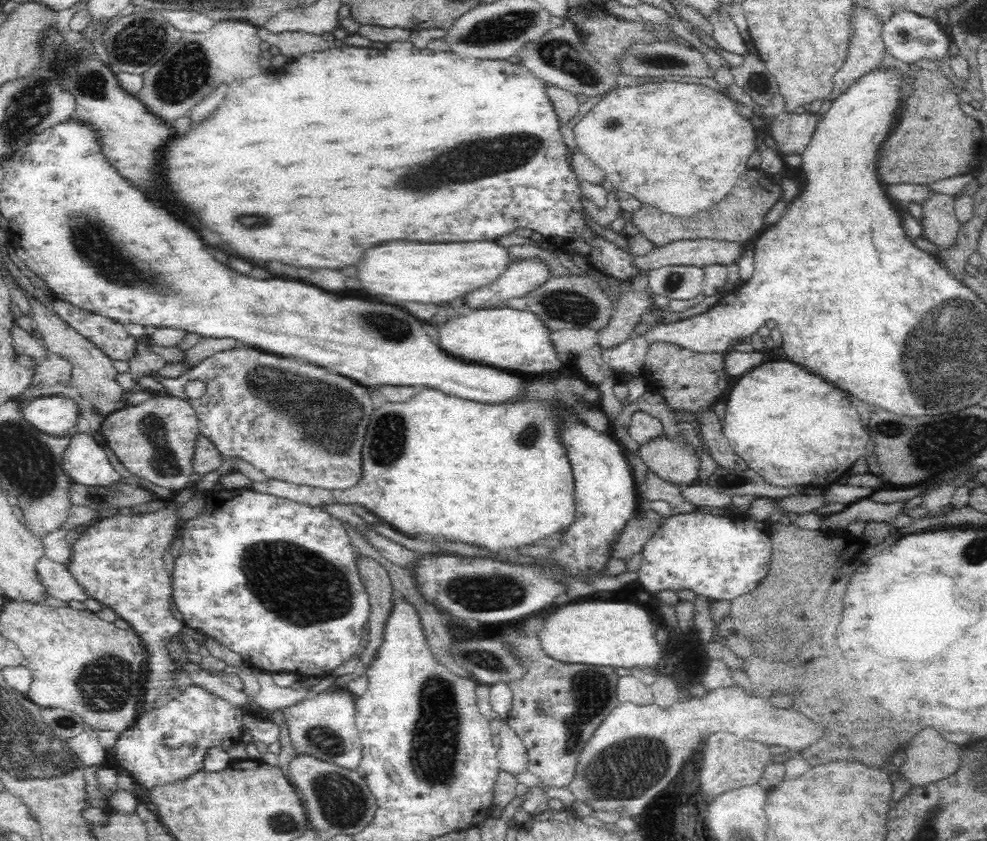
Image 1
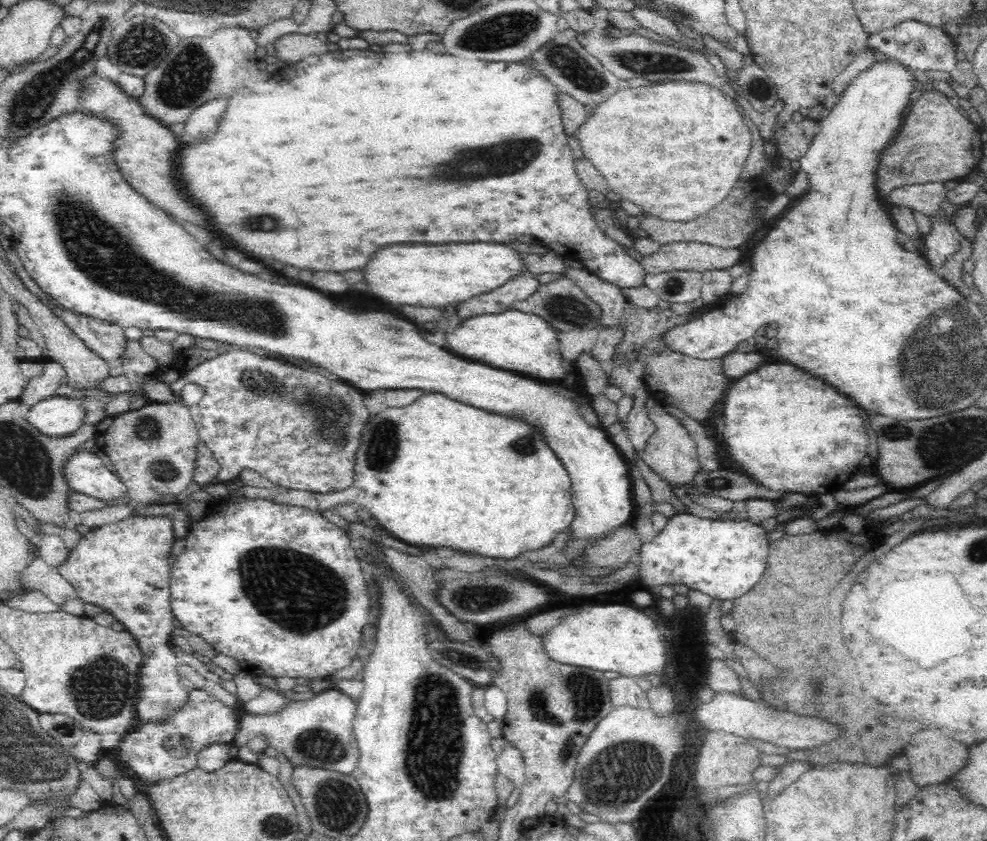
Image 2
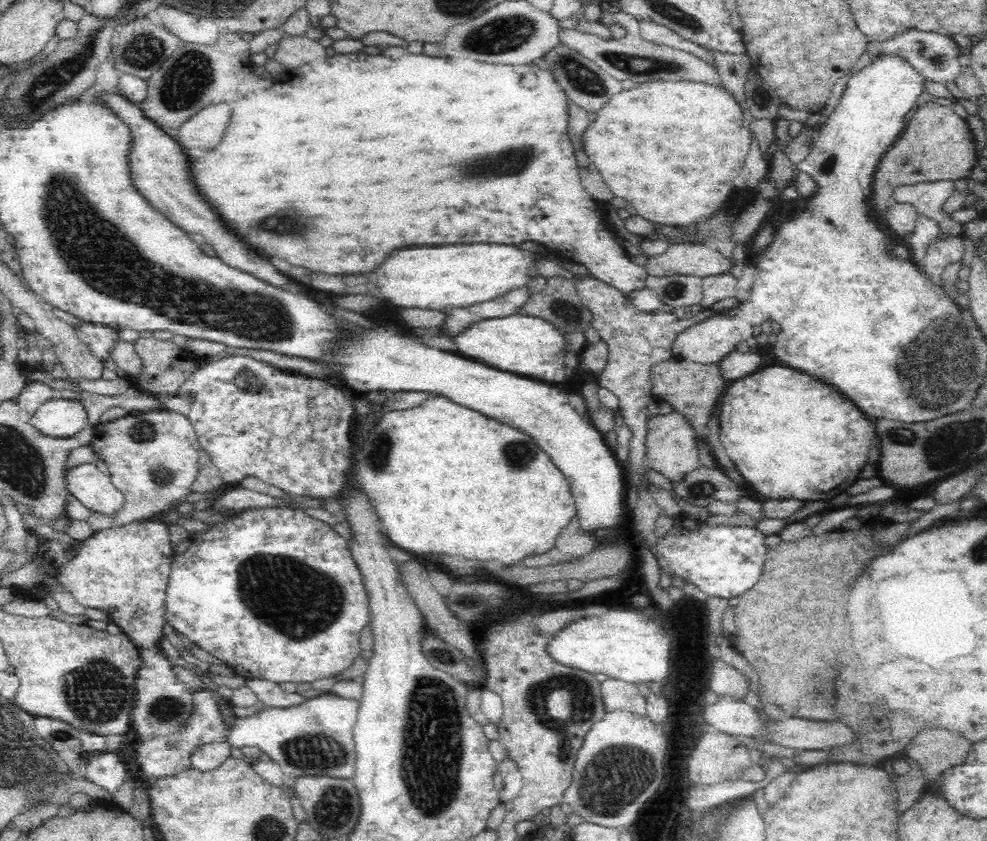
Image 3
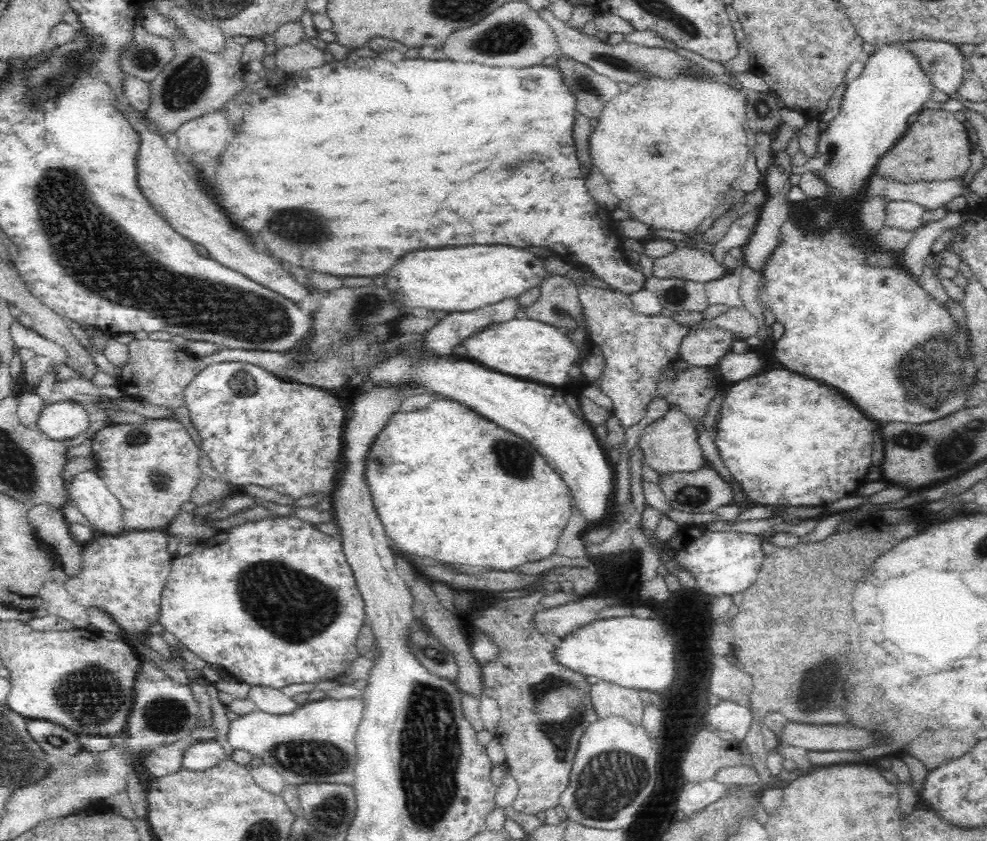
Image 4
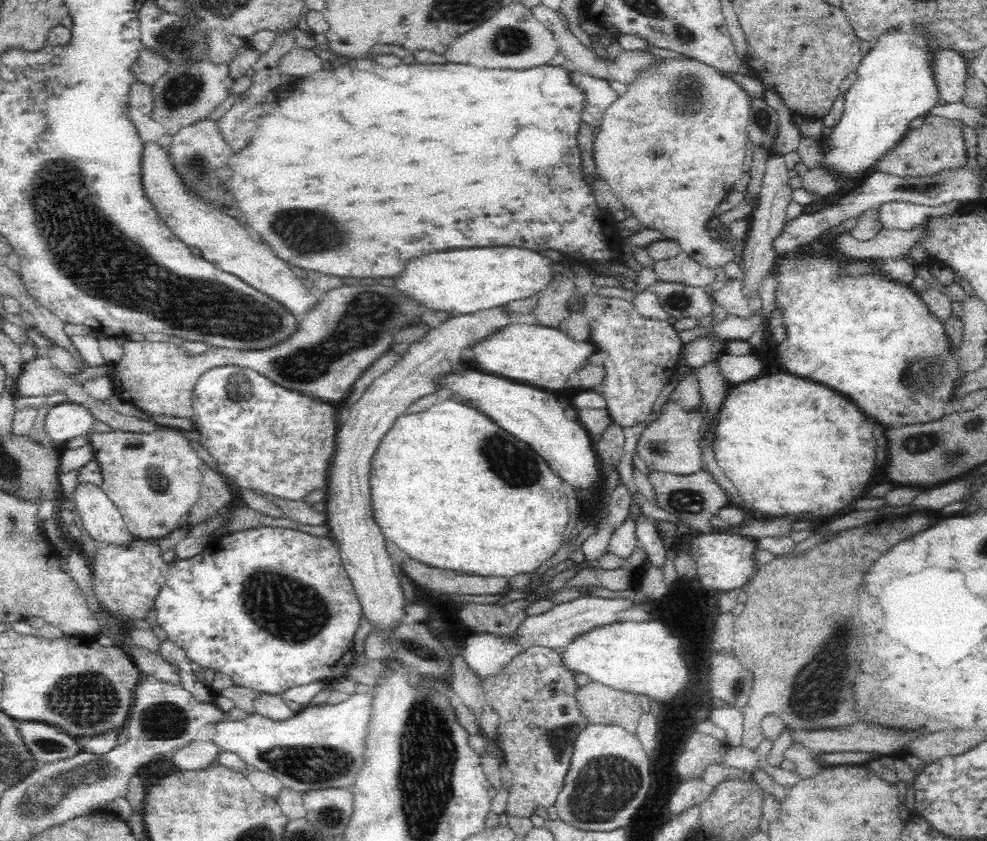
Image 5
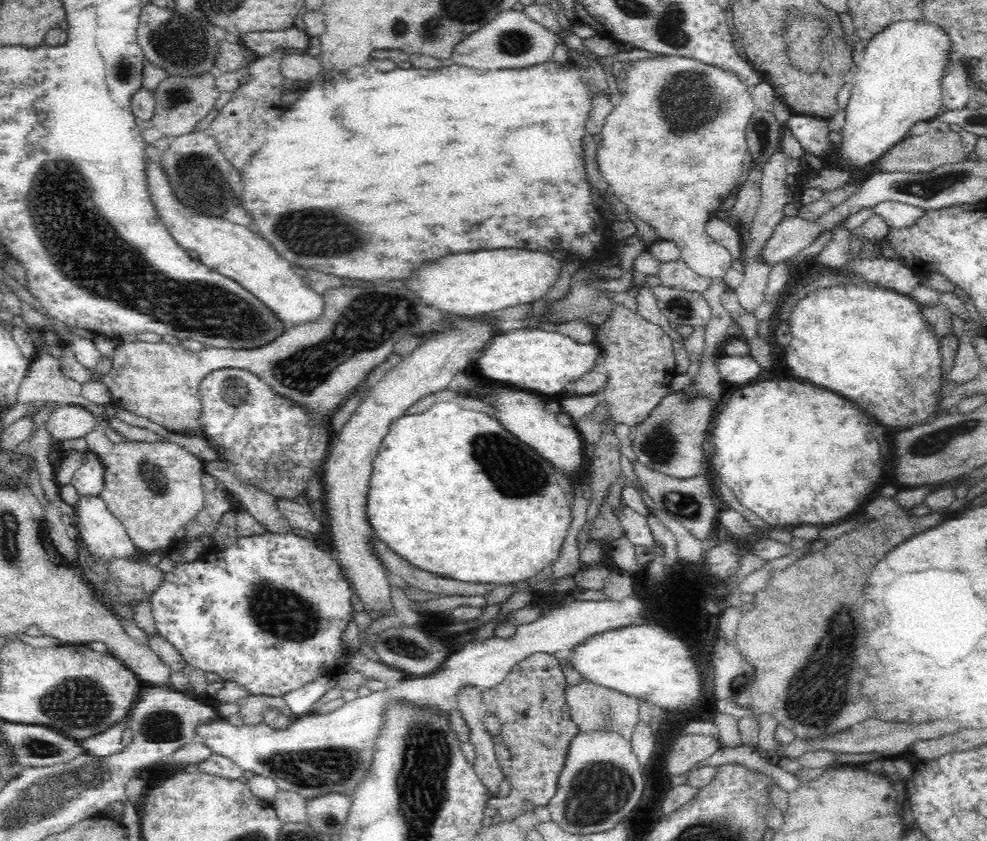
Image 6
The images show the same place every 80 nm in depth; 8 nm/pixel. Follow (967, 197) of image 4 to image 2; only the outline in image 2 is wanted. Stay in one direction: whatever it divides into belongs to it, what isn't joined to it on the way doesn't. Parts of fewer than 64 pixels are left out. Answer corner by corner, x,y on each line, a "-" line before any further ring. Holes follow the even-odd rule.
944,182
908,184
890,191
889,203
893,206
909,207
926,216
936,214
940,201
947,196

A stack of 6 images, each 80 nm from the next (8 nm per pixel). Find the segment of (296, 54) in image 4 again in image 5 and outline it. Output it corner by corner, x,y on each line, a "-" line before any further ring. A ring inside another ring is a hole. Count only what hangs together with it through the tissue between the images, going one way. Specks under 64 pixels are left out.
296,46
283,54
278,61
281,73
294,77
303,77
307,74
318,72
325,67
316,52
311,48

